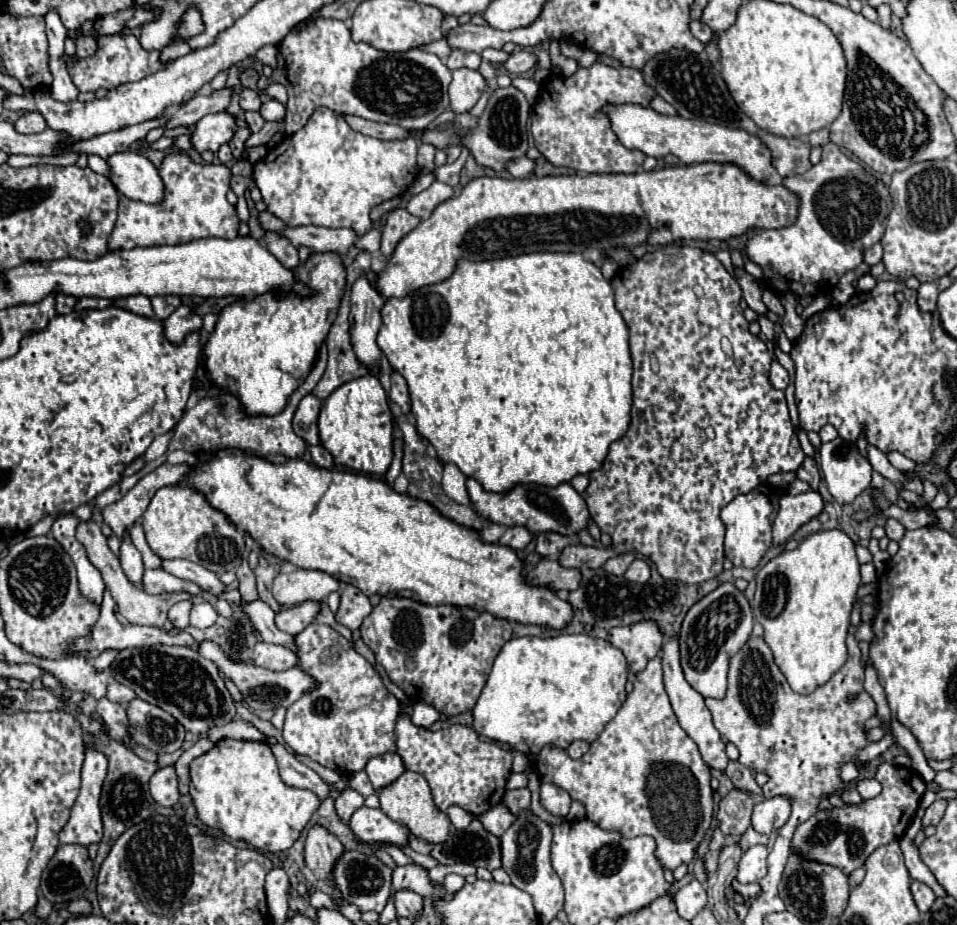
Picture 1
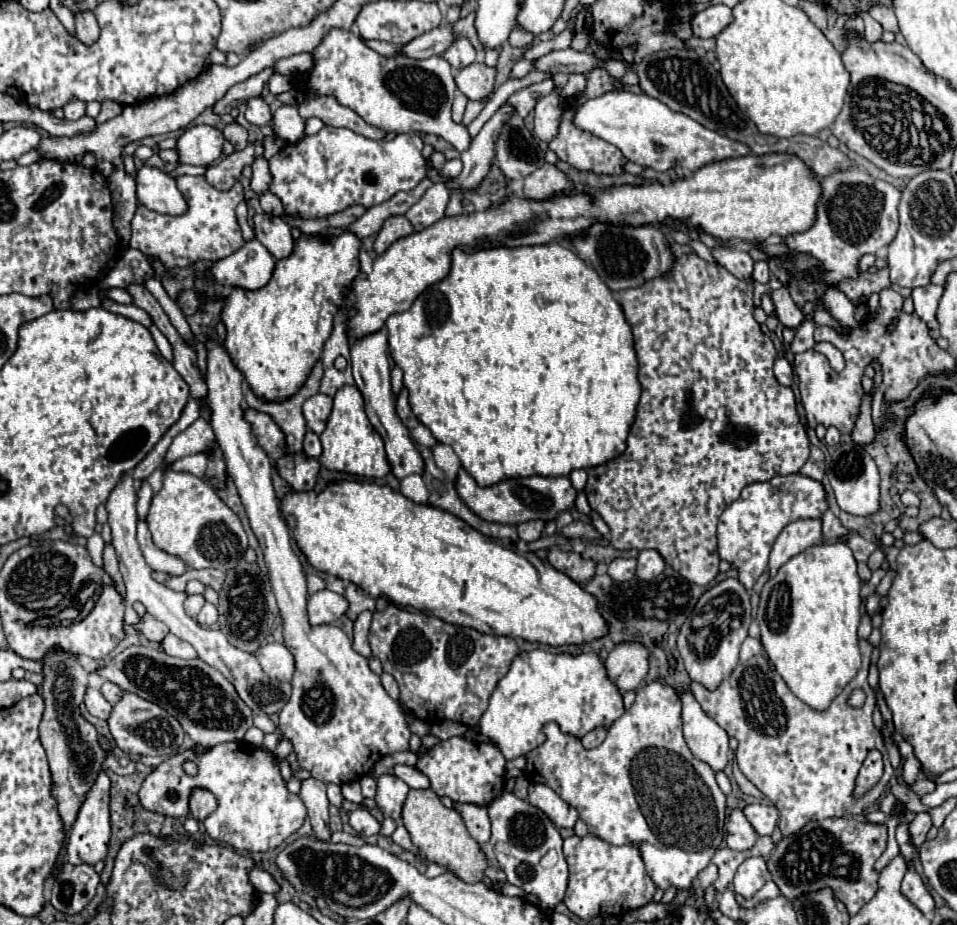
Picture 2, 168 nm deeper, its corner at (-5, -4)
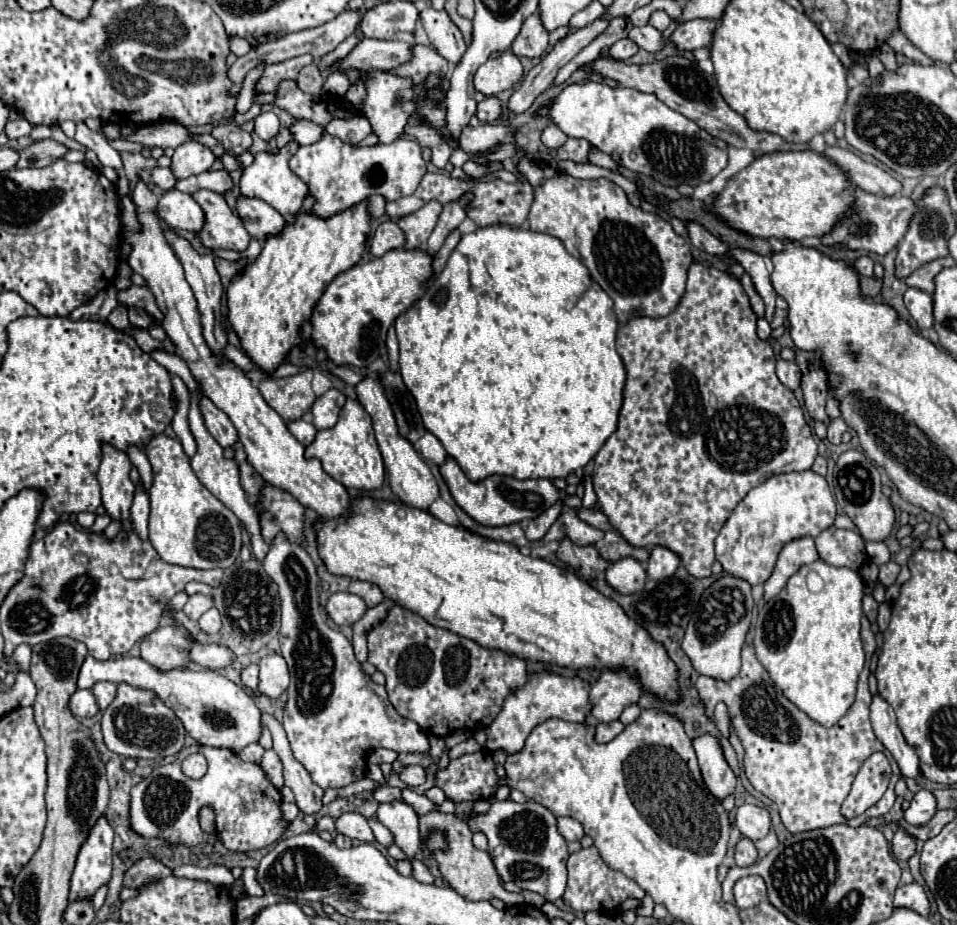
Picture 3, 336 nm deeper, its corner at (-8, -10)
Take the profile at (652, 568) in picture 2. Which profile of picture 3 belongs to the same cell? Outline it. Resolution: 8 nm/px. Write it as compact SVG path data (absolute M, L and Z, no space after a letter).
M655 547L651 551L651 557L647 561L647 575L649 579L665 579L665 577L671 577L675 573L675 569L679 567L679 557L665 549L665 547Z

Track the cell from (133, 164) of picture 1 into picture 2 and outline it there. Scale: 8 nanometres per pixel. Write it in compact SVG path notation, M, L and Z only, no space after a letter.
M142 167L136 173L136 193L140 205L162 215L176 217L188 209L188 203L176 181L168 173L162 173L154 167Z

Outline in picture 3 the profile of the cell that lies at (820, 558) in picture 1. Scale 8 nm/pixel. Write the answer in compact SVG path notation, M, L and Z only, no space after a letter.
M823 559L803 565L781 589L779 595L769 599L759 611L755 623L755 655L769 671L785 697L795 703L803 713L823 727L835 725L855 701L857 679L865 663L863 643L859 637L863 615L863 581L849 567L833 567Z

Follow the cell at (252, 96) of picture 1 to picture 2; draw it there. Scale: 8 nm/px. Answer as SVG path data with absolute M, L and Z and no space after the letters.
M254 97L246 103L246 119L250 125L256 125L256 127L264 127L272 121L270 107L262 97Z

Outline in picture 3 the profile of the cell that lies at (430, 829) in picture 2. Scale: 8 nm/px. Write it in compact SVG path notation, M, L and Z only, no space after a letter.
M429 811L425 815L419 815L419 833L421 833L421 841L429 839L429 835L433 835L433 833L441 833L445 837L447 847L433 851L433 859L437 861L441 875L465 899L479 901L479 899L497 897L505 905L521 905L523 903L523 895L515 895L515 893L509 893L509 891L503 889L489 853L481 851L481 849L475 849L475 845L471 843L473 833L471 833L467 821L459 819L457 815L447 815L447 813L441 813L441 811Z

